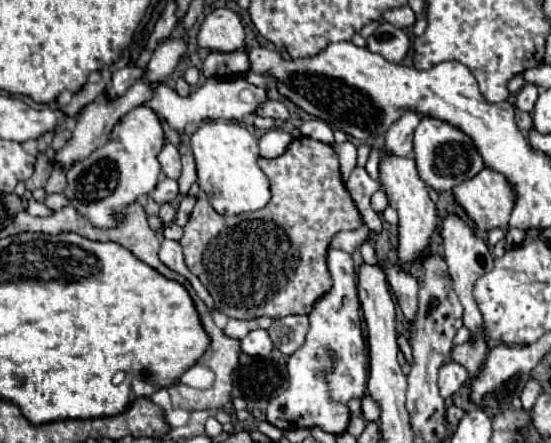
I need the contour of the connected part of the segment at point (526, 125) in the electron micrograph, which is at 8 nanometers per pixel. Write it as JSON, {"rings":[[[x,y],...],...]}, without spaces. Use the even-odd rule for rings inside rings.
{"rings":[[[519,108],[515,110],[515,122],[517,122],[517,126],[519,126],[519,130],[523,134],[527,134],[533,128],[533,116],[531,116],[531,112],[523,112]]]}

